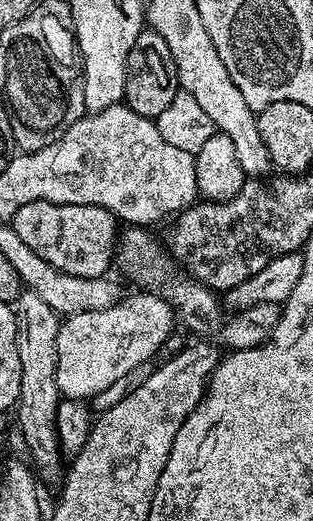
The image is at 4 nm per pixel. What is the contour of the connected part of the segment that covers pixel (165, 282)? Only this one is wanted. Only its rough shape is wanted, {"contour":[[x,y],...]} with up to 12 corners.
{"contour":[[124,226],[114,268],[191,331],[230,350],[263,345],[282,306],[219,325],[216,292],[185,274],[146,226]]}

